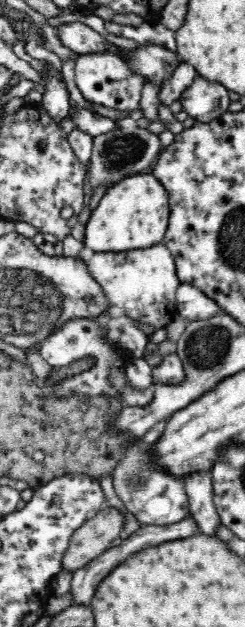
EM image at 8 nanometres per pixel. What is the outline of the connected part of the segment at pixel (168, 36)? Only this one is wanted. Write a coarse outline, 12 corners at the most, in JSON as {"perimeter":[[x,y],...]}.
{"perimeter":[[161,22],[104,23],[105,32],[135,42],[165,44],[177,54],[175,31]]}

